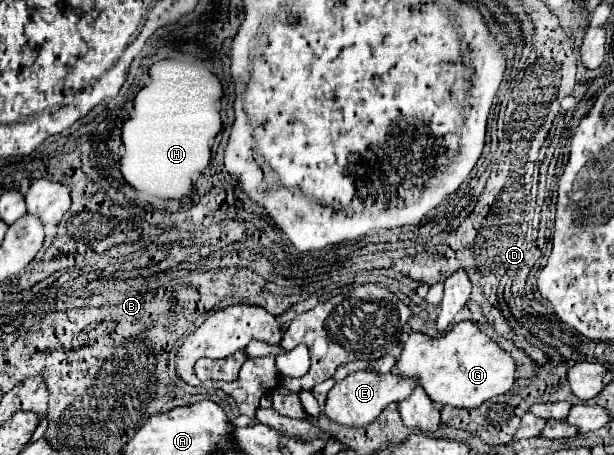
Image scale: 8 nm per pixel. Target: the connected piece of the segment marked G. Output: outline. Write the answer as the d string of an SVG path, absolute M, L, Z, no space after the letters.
M468 319L456 323L446 335L440 337L410 333L396 363L396 371L418 377L420 387L424 387L436 405L474 409L486 399L512 389L516 381L516 359L486 333L482 333L472 319Z

